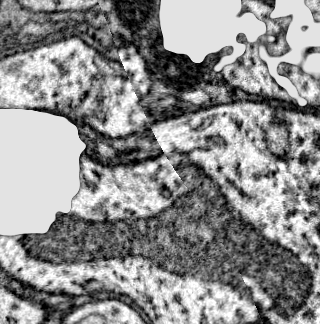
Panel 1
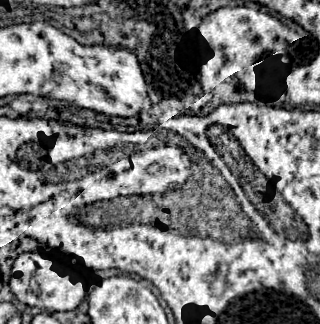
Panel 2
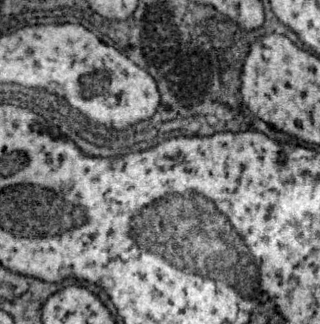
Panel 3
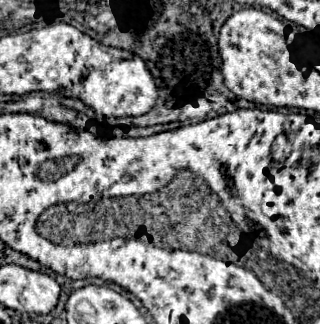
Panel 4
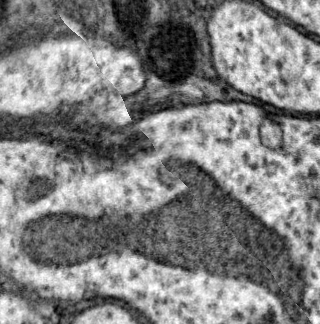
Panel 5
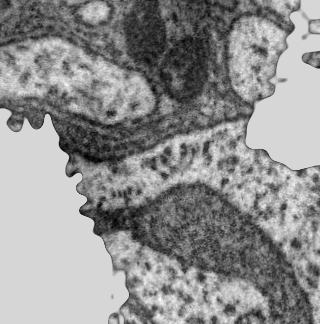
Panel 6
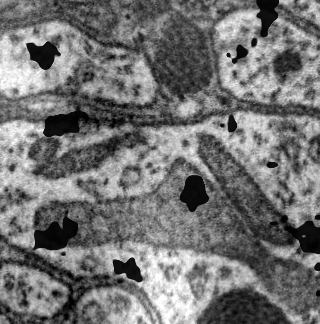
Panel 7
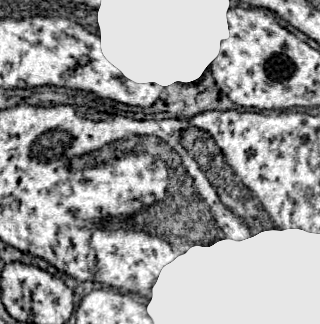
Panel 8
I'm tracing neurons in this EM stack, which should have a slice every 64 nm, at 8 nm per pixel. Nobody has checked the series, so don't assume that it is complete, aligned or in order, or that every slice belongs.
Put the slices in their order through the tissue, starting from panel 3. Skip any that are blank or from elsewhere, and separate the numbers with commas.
3, 6, 5, 1, 4, 7, 2, 8

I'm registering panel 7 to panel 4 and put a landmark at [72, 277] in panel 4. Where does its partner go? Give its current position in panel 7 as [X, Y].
[75, 279]

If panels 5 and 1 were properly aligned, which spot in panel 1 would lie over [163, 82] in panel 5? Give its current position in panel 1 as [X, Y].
[169, 90]

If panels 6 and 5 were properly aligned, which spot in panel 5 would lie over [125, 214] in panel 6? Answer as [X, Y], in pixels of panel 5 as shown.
[125, 230]

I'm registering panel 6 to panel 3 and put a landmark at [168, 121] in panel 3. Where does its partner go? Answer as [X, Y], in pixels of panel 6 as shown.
[166, 120]

